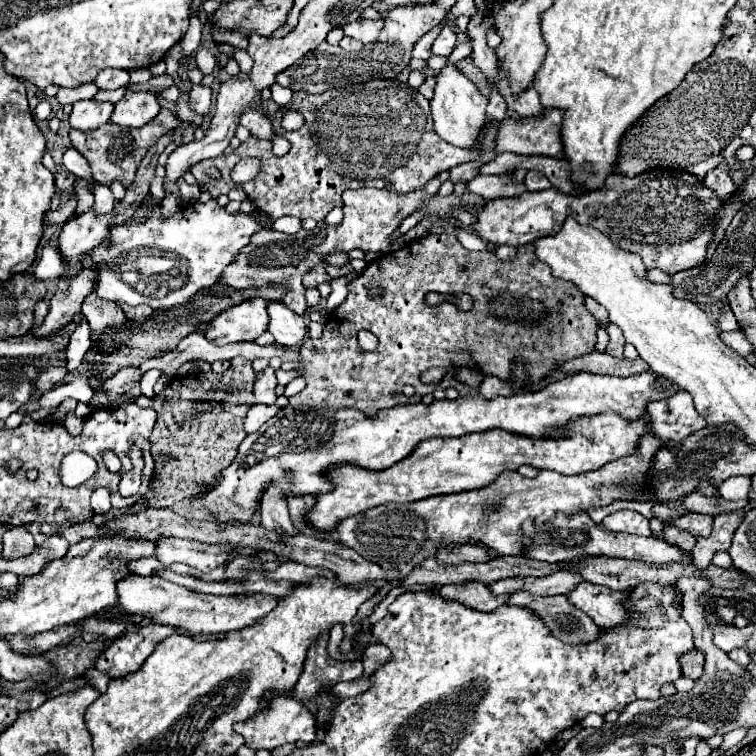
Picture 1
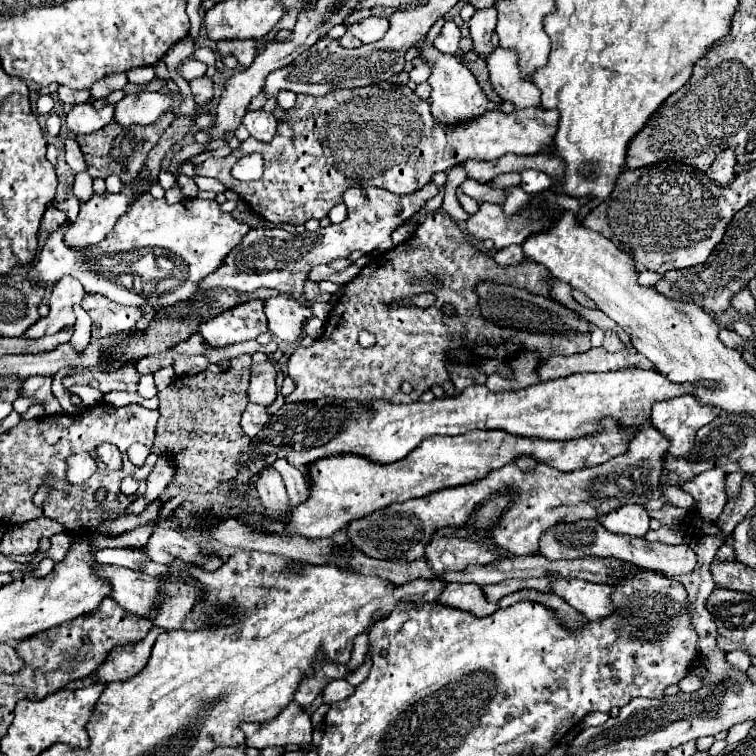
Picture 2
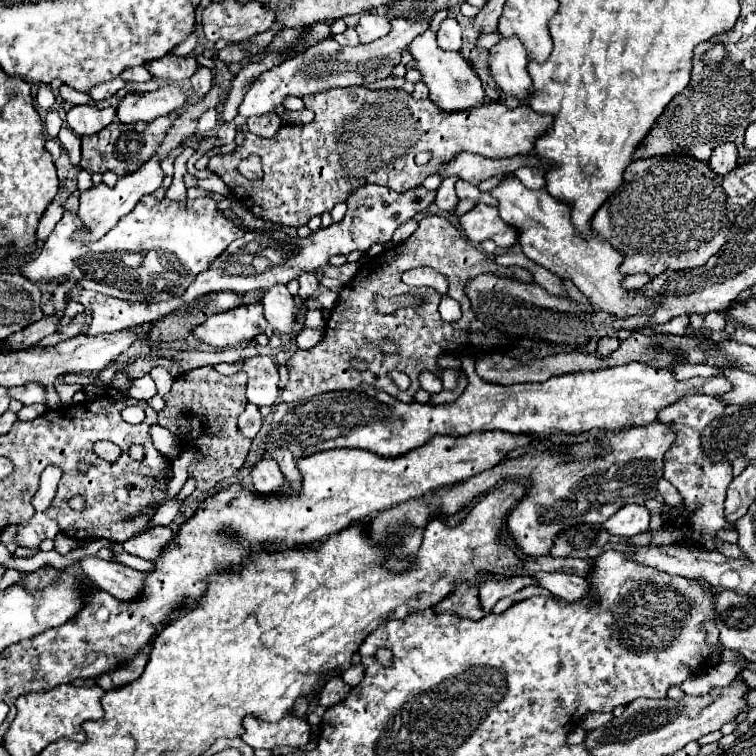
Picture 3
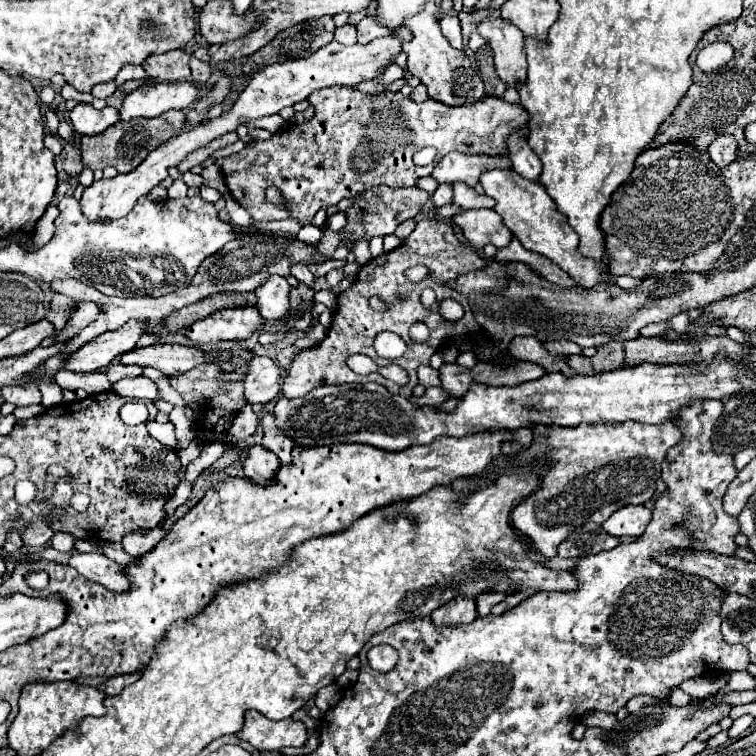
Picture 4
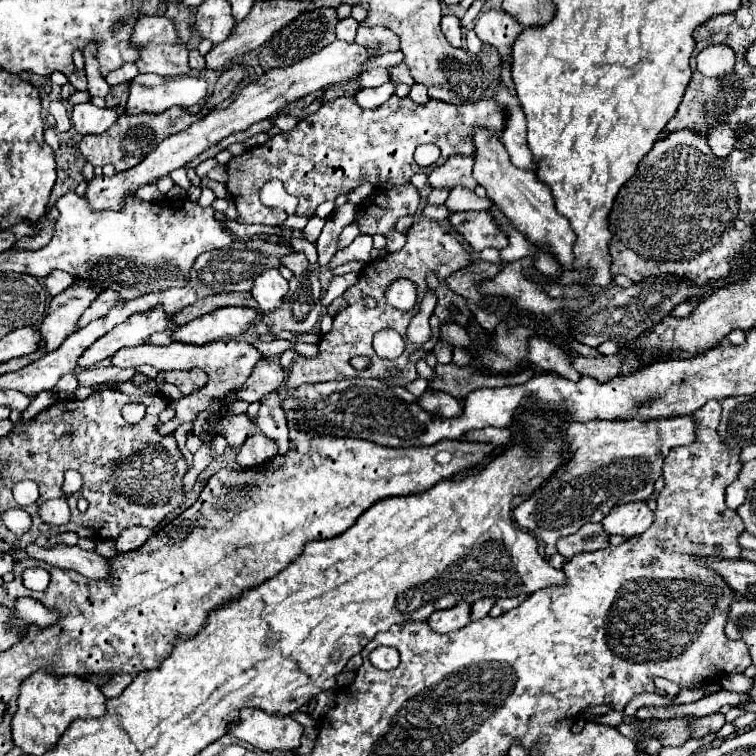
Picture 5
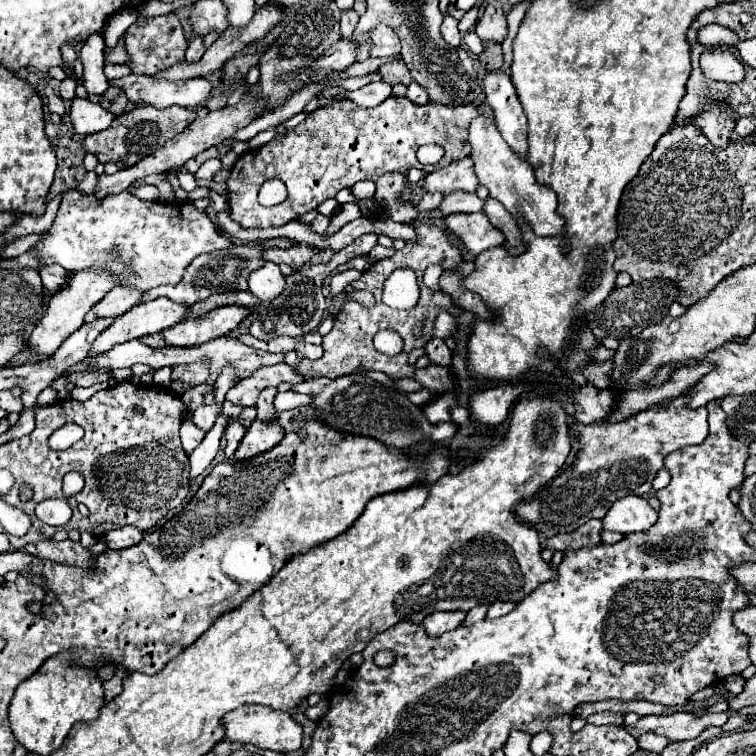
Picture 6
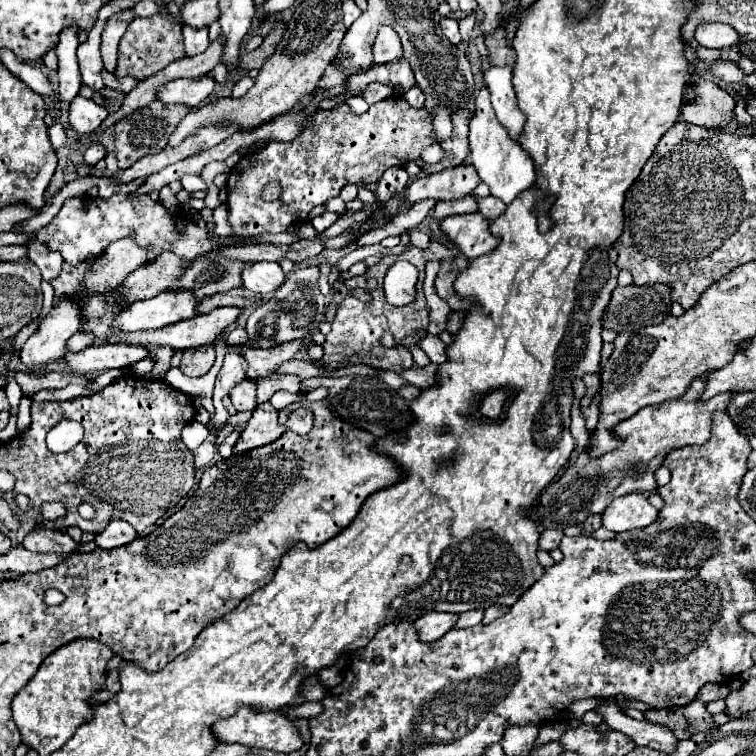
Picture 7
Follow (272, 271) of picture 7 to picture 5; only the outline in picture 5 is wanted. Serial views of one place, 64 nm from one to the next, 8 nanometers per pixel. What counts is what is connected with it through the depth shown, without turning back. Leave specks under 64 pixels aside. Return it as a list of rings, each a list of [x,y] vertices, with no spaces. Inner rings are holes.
[[[272,268],[256,276],[252,296],[256,298],[260,312],[274,312],[282,304],[286,294],[288,294],[288,280],[282,278],[278,270]]]

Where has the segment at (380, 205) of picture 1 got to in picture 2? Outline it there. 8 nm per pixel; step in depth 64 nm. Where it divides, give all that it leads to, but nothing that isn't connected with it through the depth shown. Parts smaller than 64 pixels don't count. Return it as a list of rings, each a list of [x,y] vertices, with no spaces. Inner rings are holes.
[[[434,182],[426,184],[422,190],[406,196],[396,196],[384,188],[348,188],[344,192],[344,204],[348,216],[342,224],[332,224],[328,228],[318,228],[316,232],[292,234],[284,228],[254,228],[246,234],[244,242],[236,246],[222,268],[206,276],[200,282],[200,288],[232,288],[236,292],[254,292],[258,288],[276,288],[292,296],[298,304],[304,306],[304,282],[310,268],[318,264],[330,264],[336,258],[346,258],[350,252],[360,250],[370,254],[372,250],[386,252],[392,248],[390,234],[402,226],[412,214],[416,214],[430,198],[438,194]]]

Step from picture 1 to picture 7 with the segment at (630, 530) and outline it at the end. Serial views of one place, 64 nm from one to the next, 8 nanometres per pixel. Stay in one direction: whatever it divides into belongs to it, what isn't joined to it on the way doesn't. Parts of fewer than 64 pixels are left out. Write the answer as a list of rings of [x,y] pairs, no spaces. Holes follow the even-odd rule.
[[[628,494],[612,500],[602,514],[602,526],[612,532],[626,532],[650,526],[656,522],[658,510],[648,502],[644,494]]]

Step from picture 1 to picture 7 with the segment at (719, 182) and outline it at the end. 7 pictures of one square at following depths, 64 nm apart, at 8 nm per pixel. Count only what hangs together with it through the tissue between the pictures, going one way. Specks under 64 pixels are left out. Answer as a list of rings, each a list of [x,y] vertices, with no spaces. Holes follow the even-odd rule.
[[[700,80],[700,84],[692,84],[696,90],[696,102],[682,106],[678,122],[692,122],[702,128],[710,128],[718,132],[726,128],[734,118],[734,98],[722,92],[716,84]]]

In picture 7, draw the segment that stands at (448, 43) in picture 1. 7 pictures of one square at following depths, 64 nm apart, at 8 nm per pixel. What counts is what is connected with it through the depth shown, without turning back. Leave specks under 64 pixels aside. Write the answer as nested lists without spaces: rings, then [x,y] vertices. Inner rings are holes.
[[[442,18],[440,26],[442,26],[444,36],[450,40],[450,44],[458,46],[458,44],[460,44],[460,40],[462,40],[462,38],[460,38],[460,32],[458,32],[458,22],[456,22],[454,18]]]

